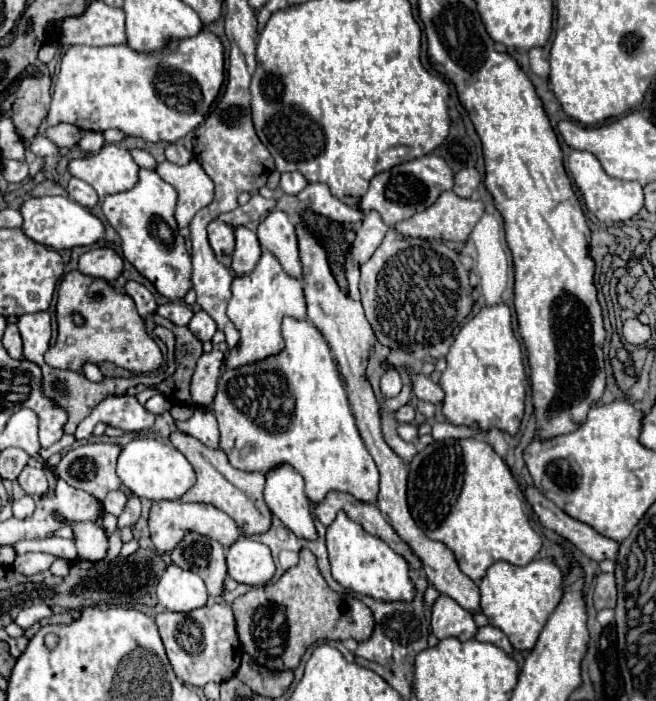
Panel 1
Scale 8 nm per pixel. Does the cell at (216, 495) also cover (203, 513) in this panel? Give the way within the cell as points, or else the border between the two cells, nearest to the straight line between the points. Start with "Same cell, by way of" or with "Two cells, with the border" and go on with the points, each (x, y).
Two cells, with the border (180, 499), (185, 503), (199, 502), (216, 506), (216, 508), (226, 512), (230, 518), (234, 519), (242, 534)

